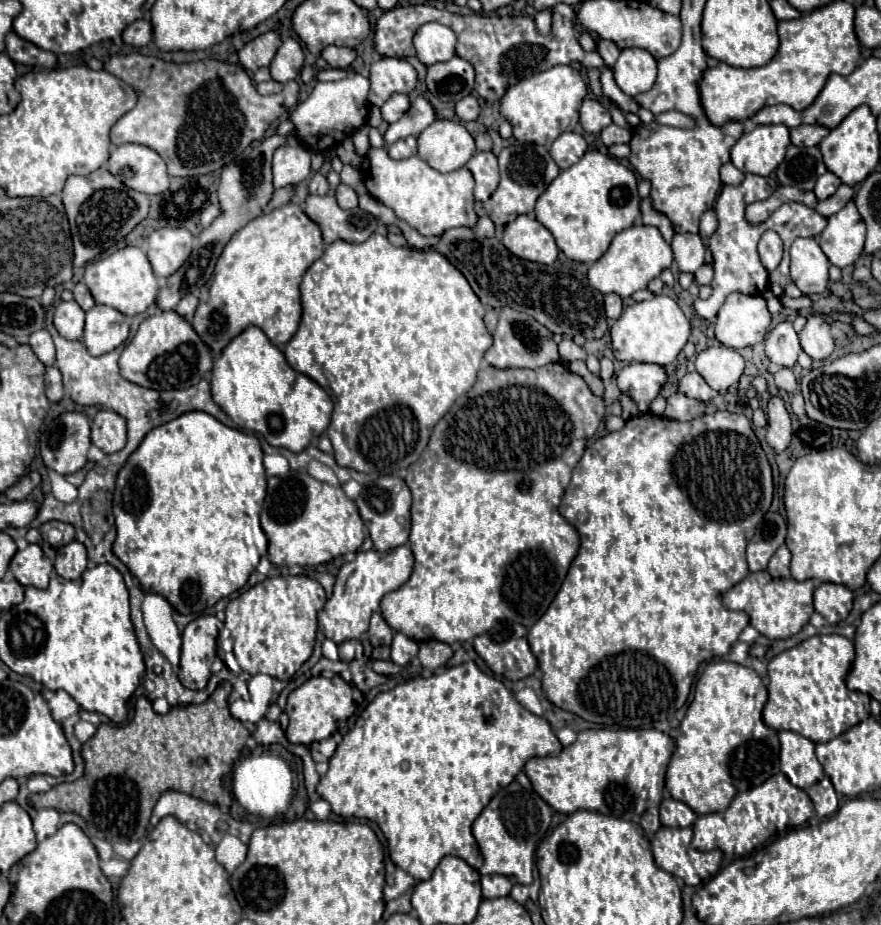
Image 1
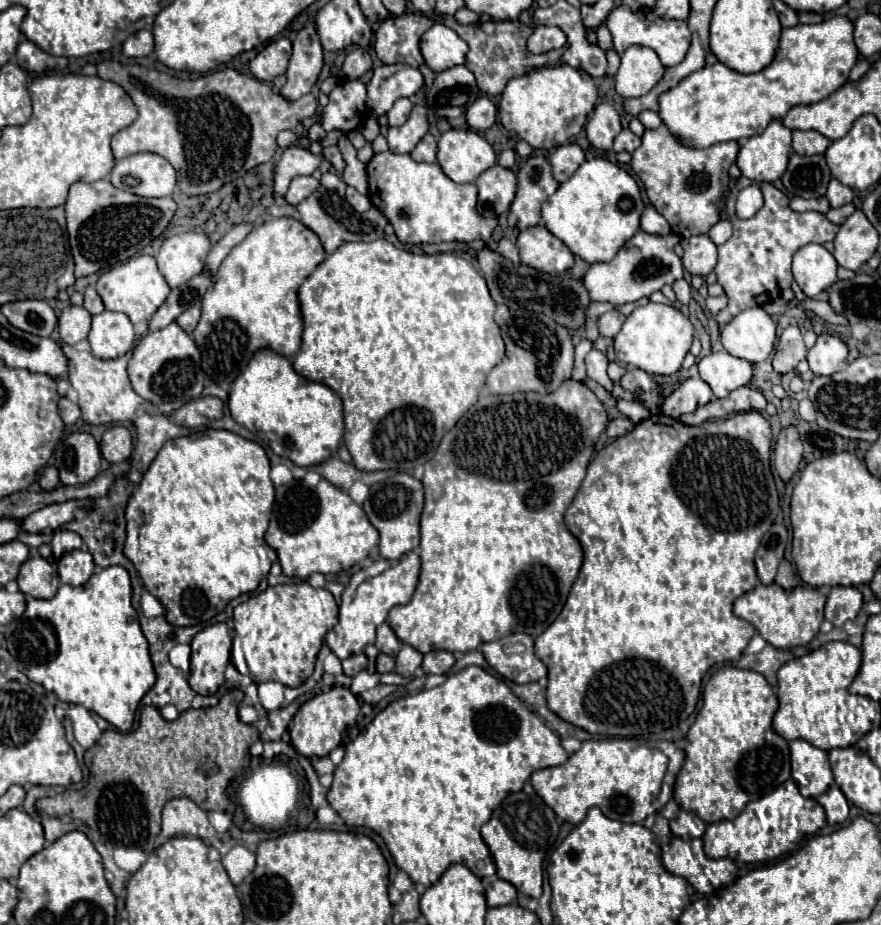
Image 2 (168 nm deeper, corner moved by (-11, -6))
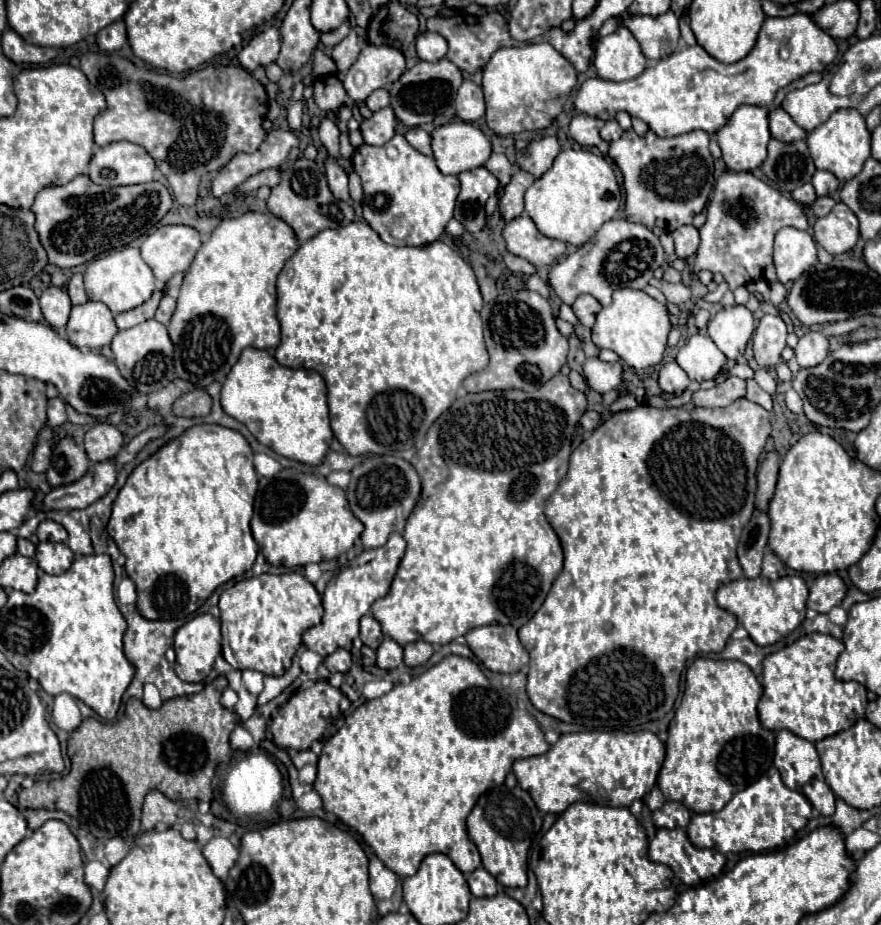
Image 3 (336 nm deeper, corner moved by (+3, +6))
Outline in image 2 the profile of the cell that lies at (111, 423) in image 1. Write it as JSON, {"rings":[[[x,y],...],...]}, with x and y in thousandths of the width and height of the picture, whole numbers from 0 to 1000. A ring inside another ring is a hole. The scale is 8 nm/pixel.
{"rings":[[[131,459],[119,466],[115,475],[115,490],[124,501],[137,501],[149,494],[151,477],[149,468],[140,459]]]}

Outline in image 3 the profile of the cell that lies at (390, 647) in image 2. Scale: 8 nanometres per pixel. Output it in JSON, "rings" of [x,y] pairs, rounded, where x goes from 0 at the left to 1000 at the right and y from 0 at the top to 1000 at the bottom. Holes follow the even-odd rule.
{"rings":[[[421,665],[410,667],[410,693],[412,693],[412,697],[417,697],[421,702],[428,702],[430,695],[435,693],[432,678]]]}

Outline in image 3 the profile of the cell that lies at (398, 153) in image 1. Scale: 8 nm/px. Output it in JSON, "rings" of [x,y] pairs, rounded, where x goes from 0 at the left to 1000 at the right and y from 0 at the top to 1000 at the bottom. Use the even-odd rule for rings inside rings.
{"rings":[[[471,137],[471,139],[464,139],[460,148],[467,155],[467,159],[471,159],[476,165],[489,168],[489,146],[485,142]]]}

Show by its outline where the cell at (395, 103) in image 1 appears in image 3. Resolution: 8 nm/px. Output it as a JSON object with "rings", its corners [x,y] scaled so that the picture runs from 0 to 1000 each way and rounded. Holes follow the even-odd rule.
{"rings":[[[428,96],[423,98],[417,107],[414,107],[414,114],[421,118],[421,120],[428,120],[428,118],[435,118],[442,114],[442,101],[437,96]]]}

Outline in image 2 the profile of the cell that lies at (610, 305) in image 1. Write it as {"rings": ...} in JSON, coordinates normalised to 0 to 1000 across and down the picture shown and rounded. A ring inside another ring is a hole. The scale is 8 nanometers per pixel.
{"rings":[[[694,334],[689,338],[684,338],[678,347],[678,354],[680,354],[680,360],[687,362],[687,364],[698,364],[705,356],[705,351],[709,349],[709,341],[700,334]]]}

